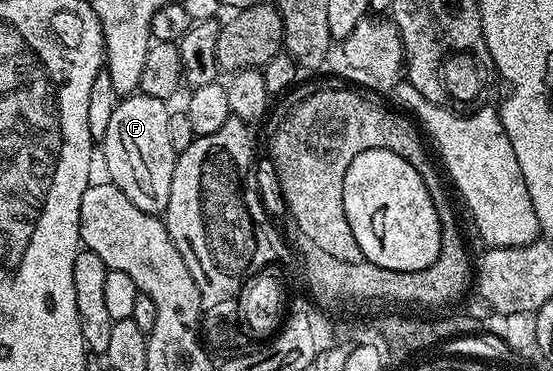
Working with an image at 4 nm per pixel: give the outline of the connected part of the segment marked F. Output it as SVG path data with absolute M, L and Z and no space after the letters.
M139 92L121 97L114 108L114 116L110 116L110 125L106 128L106 136L102 140L104 146L104 166L108 169L107 177L112 185L124 193L126 200L134 204L134 208L142 208L142 212L163 215L170 200L170 184L174 176L174 168L178 155L170 148L170 139L166 133L166 120L170 110L165 99L146 96Z

